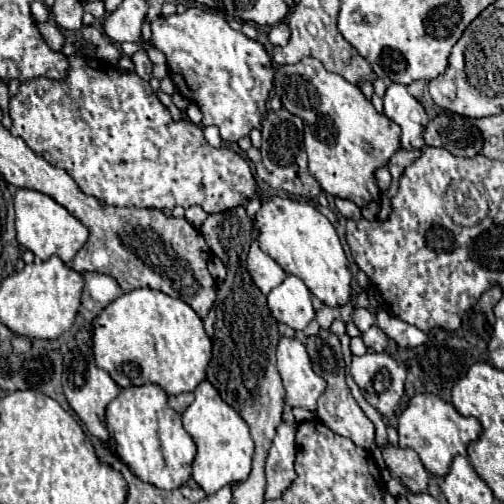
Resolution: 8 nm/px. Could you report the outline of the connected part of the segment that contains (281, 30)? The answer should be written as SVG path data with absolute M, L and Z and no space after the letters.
M285 22L275 24L269 32L269 42L275 46L285 46L289 42L289 26Z

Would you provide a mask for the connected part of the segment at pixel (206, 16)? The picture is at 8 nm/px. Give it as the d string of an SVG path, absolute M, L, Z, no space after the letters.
M187 8L183 14L171 14L161 16L151 22L152 42L167 56L169 60L169 76L177 84L179 92L195 102L203 112L203 126L217 126L221 132L221 138L225 142L237 142L239 138L247 136L251 128L259 126L263 114L267 112L265 104L269 98L269 92L273 88L273 66L271 58L267 56L265 48L249 40L243 32L233 30L221 16L203 10L203 8Z

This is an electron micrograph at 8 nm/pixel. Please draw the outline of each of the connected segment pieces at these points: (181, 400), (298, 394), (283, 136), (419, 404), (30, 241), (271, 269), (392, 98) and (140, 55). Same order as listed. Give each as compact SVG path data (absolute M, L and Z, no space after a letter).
M189 392L189 394L169 396L169 406L171 406L175 412L179 412L179 414L183 414L183 410L185 410L191 402L193 402L193 394L191 394L191 392Z
M279 338L277 368L285 386L285 404L315 410L317 398L325 390L325 380L311 368L307 348L297 338Z
M269 110L261 122L261 162L255 166L257 178L277 190L285 190L297 198L315 198L321 192L319 182L307 170L307 152L303 146L303 120L289 110Z
M417 394L411 398L407 408L399 414L397 418L399 426L399 446L401 448L411 448L419 454L423 466L435 474L435 476L445 476L447 470L451 468L451 462L457 454L465 456L467 446L475 440L479 440L483 428L477 418L465 418L461 416L451 404L443 402L435 394Z
M19 188L13 196L13 206L15 206L15 228L17 228L17 242L31 250L39 260L49 260L51 256L59 256L63 264L69 266L69 262L75 258L75 254L85 246L87 242L87 228L71 216L61 204L57 204L53 198Z
M253 232L253 242L251 242L251 248L247 254L247 272L251 274L255 286L259 286L259 290L263 294L267 294L271 288L279 286L279 282L283 282L283 278L287 278L285 270L259 248L257 232Z
M391 84L383 96L385 116L397 122L403 130L401 148L415 150L423 148L423 132L429 122L425 108L407 92L403 84Z
M141 48L141 50L137 50L137 52L131 56L131 60L133 60L133 64L135 64L135 72L137 72L143 80L149 80L149 78L151 78L151 68L153 68L153 64L151 64L147 52Z

